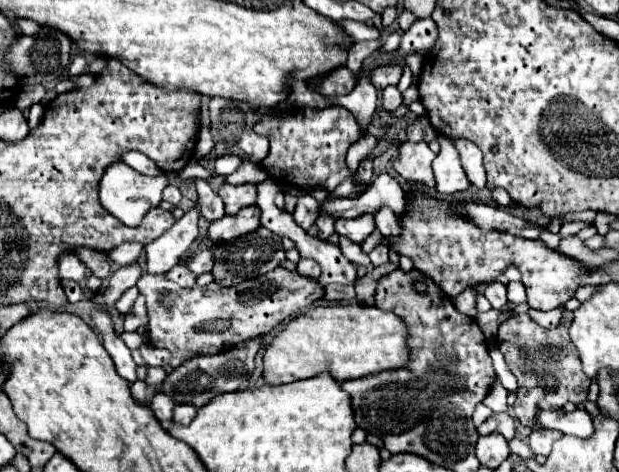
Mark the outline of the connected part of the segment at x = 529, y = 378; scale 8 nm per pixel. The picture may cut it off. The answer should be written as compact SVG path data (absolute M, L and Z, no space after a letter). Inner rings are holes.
M527 314L511 316L499 326L497 348L503 352L509 370L517 376L519 382L517 402L513 410L519 422L525 426L533 426L533 412L537 408L563 408L565 402L583 404L587 400L591 378L581 370L579 354L571 344L567 330L569 318L563 318L563 322L555 330L541 330L535 322L531 322ZM525 348L529 350L529 354L523 358L521 350Z

